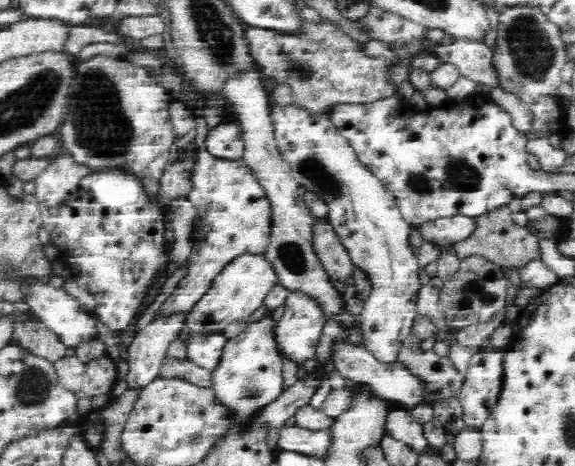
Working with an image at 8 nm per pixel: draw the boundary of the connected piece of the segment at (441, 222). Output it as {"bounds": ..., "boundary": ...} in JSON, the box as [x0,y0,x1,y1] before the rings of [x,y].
{"bounds":[415,216,475,246],"boundary":[[[453,216],[436,219],[435,222],[425,224],[415,230],[417,233],[420,232],[425,241],[442,246],[465,241],[470,235],[473,235],[475,228],[475,218]]]}

